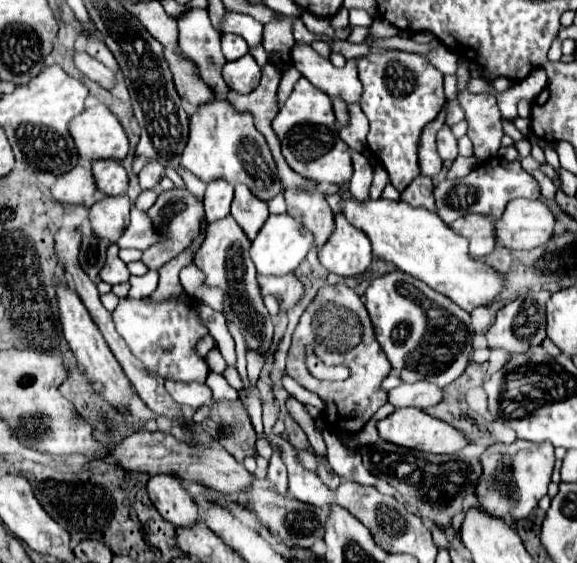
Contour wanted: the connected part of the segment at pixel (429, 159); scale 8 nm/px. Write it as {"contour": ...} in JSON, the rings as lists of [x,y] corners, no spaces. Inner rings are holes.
{"contour":[[[446,107],[440,111],[438,119],[434,119],[430,125],[424,127],[422,135],[420,135],[420,143],[418,143],[418,159],[420,159],[420,171],[422,175],[436,175],[442,169],[442,159],[436,153],[436,133],[444,127],[446,123]]]}

